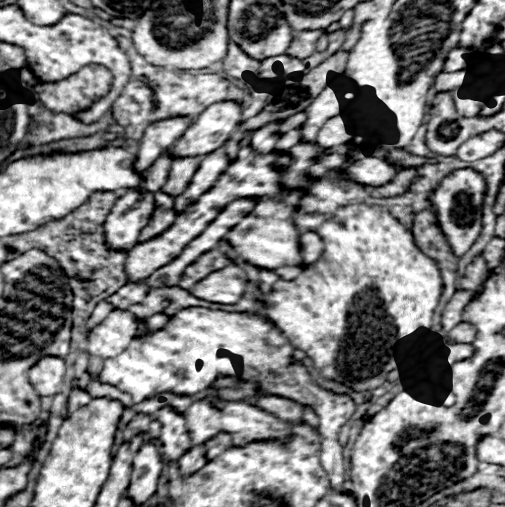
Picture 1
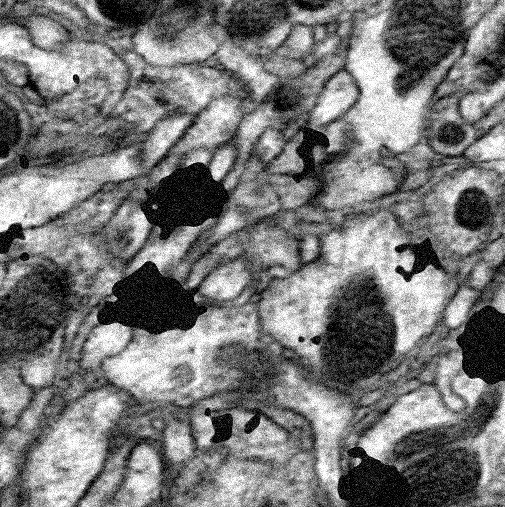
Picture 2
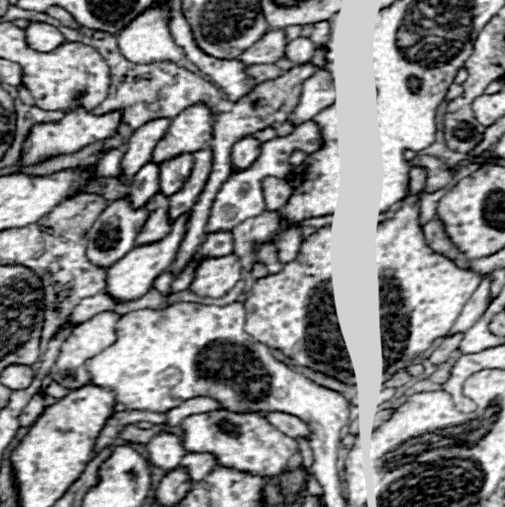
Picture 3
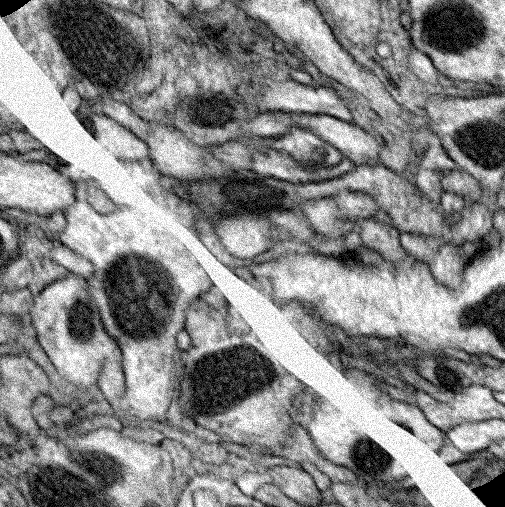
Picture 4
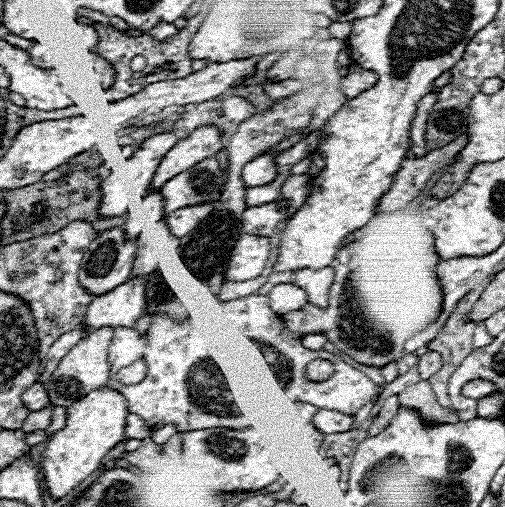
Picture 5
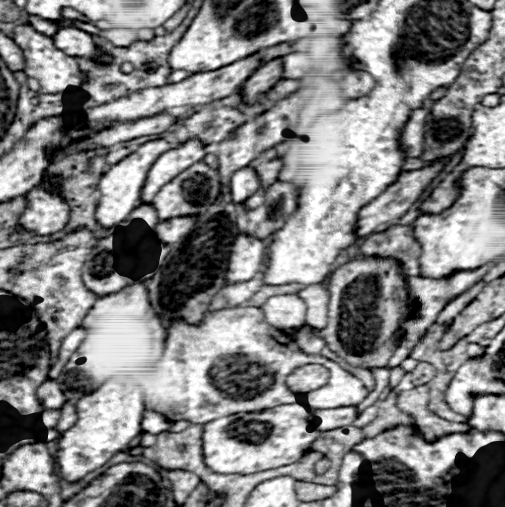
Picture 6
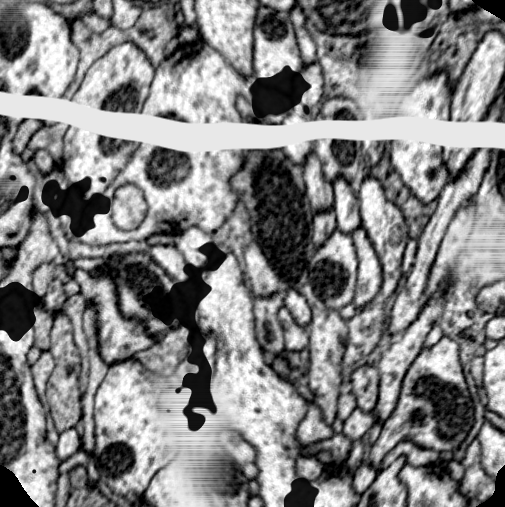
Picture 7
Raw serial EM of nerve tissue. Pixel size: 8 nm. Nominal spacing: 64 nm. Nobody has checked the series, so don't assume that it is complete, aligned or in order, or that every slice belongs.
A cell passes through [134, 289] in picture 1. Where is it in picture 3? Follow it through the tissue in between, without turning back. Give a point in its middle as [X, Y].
[91, 307]

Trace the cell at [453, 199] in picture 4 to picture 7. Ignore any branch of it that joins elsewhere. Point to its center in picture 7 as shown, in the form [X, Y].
[357, 424]

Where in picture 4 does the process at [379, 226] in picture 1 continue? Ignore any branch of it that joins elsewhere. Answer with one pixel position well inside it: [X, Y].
[244, 385]

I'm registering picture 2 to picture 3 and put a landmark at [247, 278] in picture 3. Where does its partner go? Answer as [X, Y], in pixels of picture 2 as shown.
[262, 278]

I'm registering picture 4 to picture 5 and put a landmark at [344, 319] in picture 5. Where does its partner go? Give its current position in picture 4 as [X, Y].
[213, 360]

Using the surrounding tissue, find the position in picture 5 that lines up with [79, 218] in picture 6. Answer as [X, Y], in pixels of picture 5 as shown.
[74, 219]

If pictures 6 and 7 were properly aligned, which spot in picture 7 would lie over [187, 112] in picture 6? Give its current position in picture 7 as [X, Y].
[397, 328]

